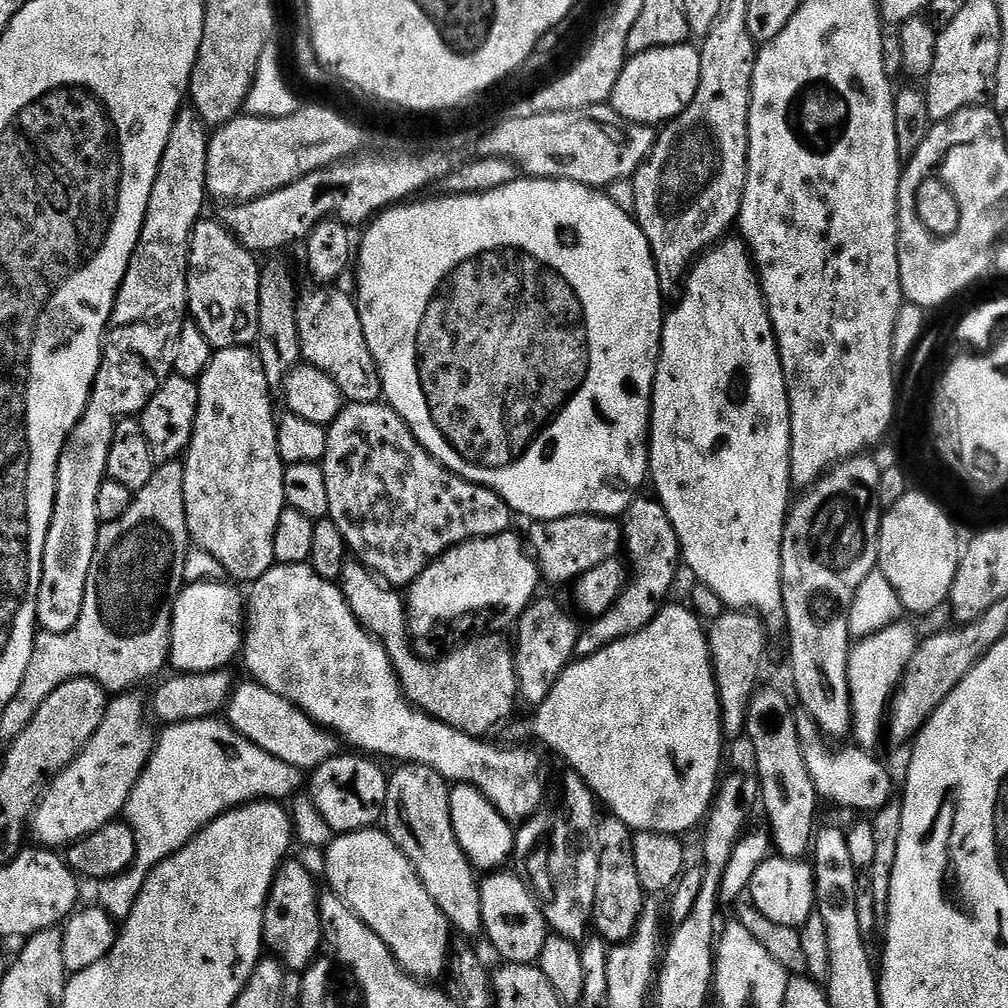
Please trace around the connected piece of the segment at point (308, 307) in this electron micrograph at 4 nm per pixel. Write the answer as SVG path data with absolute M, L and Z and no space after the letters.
M316 290L299 297L296 306L296 330L300 339L300 354L307 363L313 364L318 370L336 383L336 386L348 404L375 404L381 399L382 389L380 377L376 375L375 367L370 363L366 338L362 330L360 315L356 309L355 299L344 292L336 290Z

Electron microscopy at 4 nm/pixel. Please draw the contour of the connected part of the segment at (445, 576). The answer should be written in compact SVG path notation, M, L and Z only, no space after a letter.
M509 530L500 536L487 536L484 540L467 540L465 544L458 545L457 548L452 548L449 552L445 552L443 556L439 556L437 560L432 561L424 572L417 578L413 584L407 589L406 592L406 621L407 621L407 633L413 641L424 640L431 632L439 630L443 624L456 624L460 620L460 624L465 628L466 631L472 632L468 634L480 634L485 630L504 630L507 626L515 625L516 621L519 620L520 615L528 608L528 605L533 603L534 597L537 595L536 583L541 583L541 576L538 573L535 559L530 558L529 553L526 551L526 544L523 539L520 540L515 536L515 531Z

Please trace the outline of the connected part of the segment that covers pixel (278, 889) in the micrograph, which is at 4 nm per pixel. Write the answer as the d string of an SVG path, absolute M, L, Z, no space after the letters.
M293 858L285 859L276 869L272 888L268 891L268 903L264 905L264 942L273 957L289 973L303 973L312 961L321 955L322 933L320 931L320 913L318 891L312 876Z

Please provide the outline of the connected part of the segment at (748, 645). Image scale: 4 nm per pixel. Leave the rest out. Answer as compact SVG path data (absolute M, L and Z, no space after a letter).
M724 610L707 625L706 635L723 735L743 737L745 735L744 722L748 706L752 701L752 693L757 691L761 683L759 682L760 667L764 664L764 651L770 645L764 622L756 614L739 610Z

